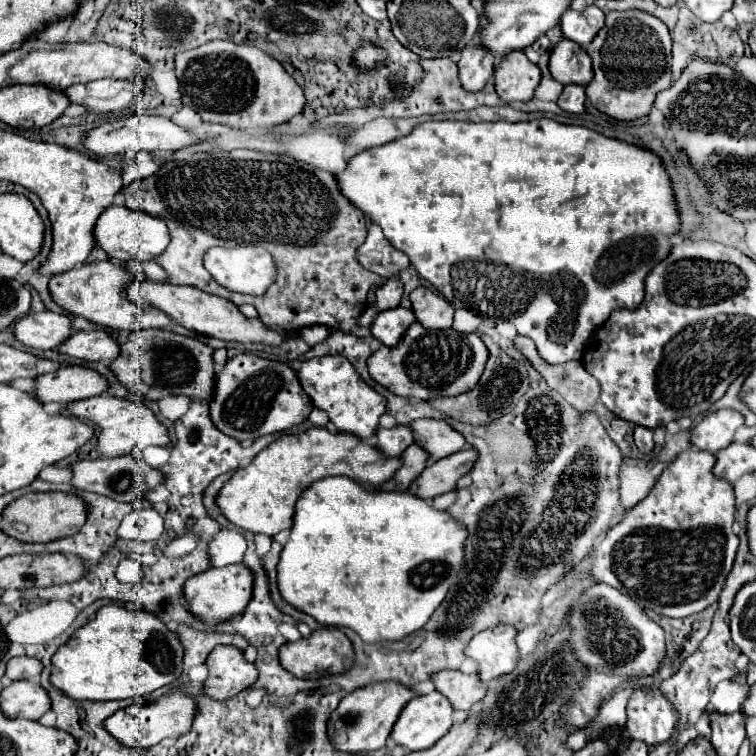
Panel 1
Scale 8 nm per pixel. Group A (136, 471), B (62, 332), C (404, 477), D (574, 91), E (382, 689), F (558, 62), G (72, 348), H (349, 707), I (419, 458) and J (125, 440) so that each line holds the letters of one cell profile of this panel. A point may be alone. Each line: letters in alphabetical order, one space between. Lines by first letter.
A
B
C I
D
E H
F
G
J

